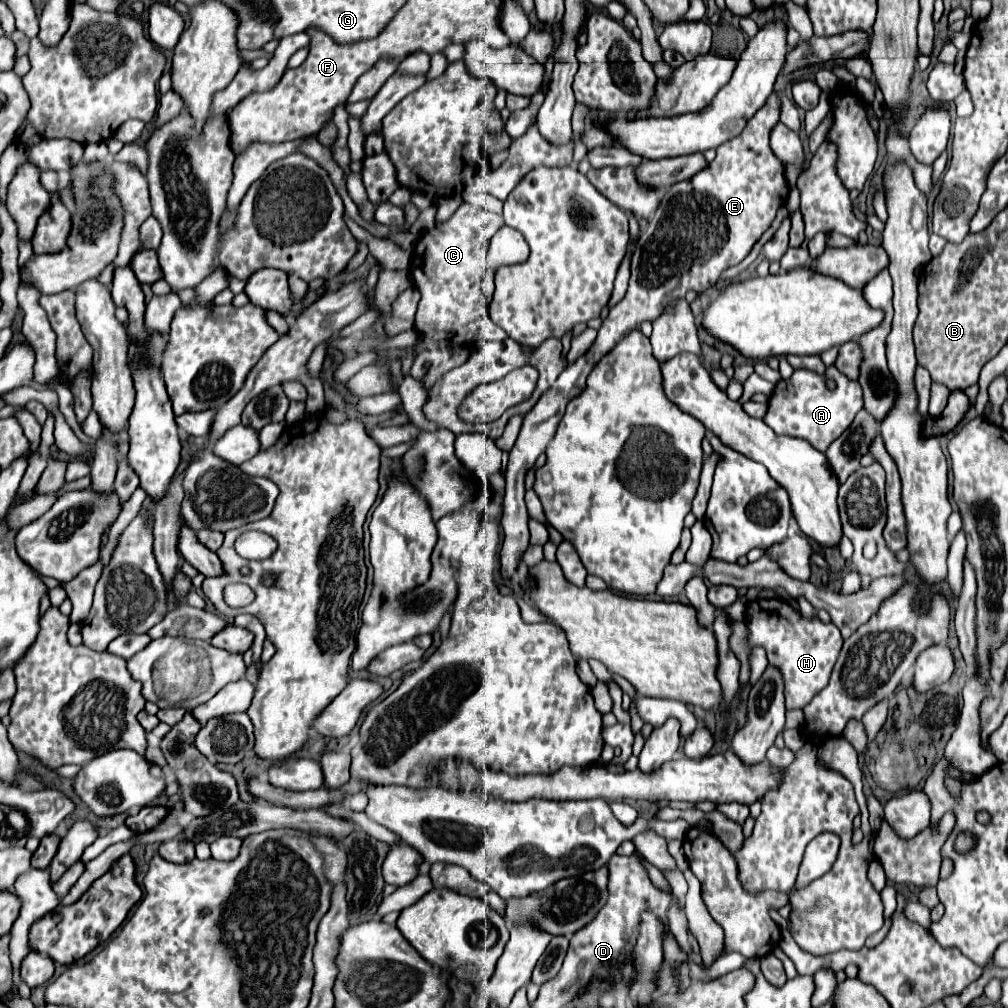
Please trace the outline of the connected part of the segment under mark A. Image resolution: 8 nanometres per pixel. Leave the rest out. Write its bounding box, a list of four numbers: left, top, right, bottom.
[763,367,863,451]

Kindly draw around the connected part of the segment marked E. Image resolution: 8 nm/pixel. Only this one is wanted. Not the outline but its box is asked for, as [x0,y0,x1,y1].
[499,93,789,581]

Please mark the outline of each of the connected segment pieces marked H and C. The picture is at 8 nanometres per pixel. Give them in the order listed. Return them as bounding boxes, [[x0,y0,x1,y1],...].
[[745,599,843,709],[411,203,507,345]]

